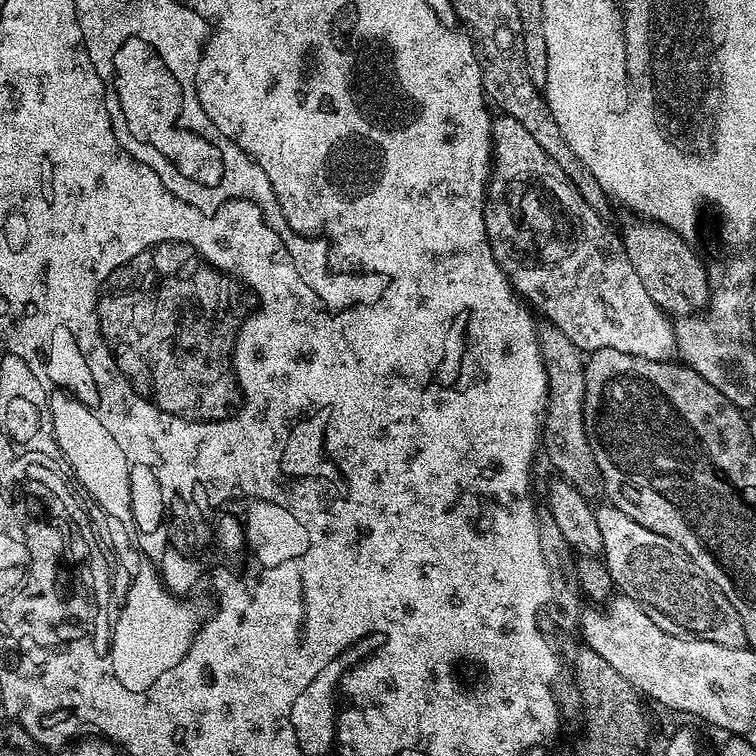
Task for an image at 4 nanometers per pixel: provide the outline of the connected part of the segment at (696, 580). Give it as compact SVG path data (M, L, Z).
M611 506L597 507L596 517L604 547L602 559L613 585L623 595L644 605L673 629L695 639L731 648L747 645L746 626L742 626L738 610L730 606L730 598L704 577L678 542L670 542L670 538L646 530L646 526L638 526L634 518L626 518L622 510Z

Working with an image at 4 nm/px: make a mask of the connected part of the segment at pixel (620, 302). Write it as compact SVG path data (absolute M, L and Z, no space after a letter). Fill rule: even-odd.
M508 122L505 125L504 140L497 139L494 144L494 167L486 185L484 225L492 246L492 257L499 262L505 276L511 280L513 288L521 297L531 301L533 305L540 304L541 310L544 311L545 317L543 319L547 323L553 324L558 330L562 330L562 334L566 334L566 338L570 338L570 342L574 342L574 346L580 349L581 353L591 354L609 348L610 350L622 350L622 354L634 354L651 360L668 360L675 357L678 352L677 329L676 332L672 329L670 322L672 320L669 314L656 305L646 292L634 266L631 265L628 256L622 251L621 237L617 233L615 236L604 225L605 217L594 211L590 206L590 202L586 202L586 198L582 198L582 194L578 194L578 190L570 182L570 178L566 178L562 166L558 166L558 162L554 162L554 158L550 158L550 154L546 154L546 150L542 150L542 146L538 146L538 142L534 142L534 138L530 138L526 134L526 130L522 130L520 124Z

